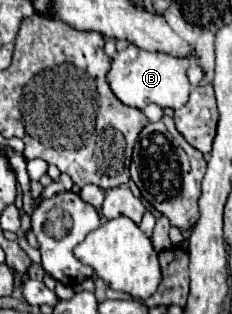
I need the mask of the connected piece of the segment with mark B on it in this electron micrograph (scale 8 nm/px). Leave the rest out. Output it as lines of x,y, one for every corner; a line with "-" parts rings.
129,44
125,50
117,52
115,58
111,60
107,80
113,94
127,106
143,110
147,104
155,102
161,108
177,110
187,102
191,92
191,84
185,76
187,66
189,66
189,58
173,58
161,52
147,52

